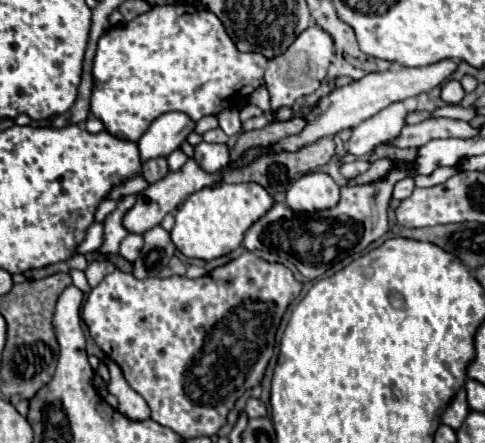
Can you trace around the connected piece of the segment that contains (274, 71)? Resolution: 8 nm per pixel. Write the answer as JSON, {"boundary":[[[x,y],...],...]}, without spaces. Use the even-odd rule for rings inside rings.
{"boundary":[[[309,26],[295,38],[295,42],[283,54],[275,56],[275,60],[269,60],[265,68],[265,84],[269,88],[271,114],[275,114],[283,106],[293,106],[293,102],[301,96],[313,94],[319,88],[321,80],[327,76],[333,52],[333,38],[323,28]]]}

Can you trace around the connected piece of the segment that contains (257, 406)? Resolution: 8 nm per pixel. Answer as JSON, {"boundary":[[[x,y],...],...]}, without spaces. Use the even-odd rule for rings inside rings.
{"boundary":[[[249,398],[247,400],[247,406],[245,406],[245,412],[249,418],[259,418],[259,416],[267,416],[267,408],[261,400],[257,398]]]}

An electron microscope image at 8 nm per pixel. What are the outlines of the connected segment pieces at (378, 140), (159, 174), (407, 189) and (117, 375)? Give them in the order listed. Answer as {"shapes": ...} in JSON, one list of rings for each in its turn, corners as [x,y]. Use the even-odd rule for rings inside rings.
{"shapes":[[[[395,102],[387,108],[383,108],[379,114],[371,116],[369,120],[361,122],[357,128],[353,128],[353,136],[349,142],[345,142],[347,152],[355,156],[369,156],[379,144],[389,142],[399,136],[401,128],[407,124],[407,108],[403,102]]],[[[153,158],[153,160],[147,160],[143,164],[143,178],[149,184],[161,180],[163,176],[167,176],[167,172],[169,172],[169,166],[167,166],[167,160],[165,158]]],[[[407,176],[407,178],[403,178],[403,180],[399,180],[399,182],[395,184],[393,198],[395,198],[395,200],[405,200],[407,196],[411,196],[413,188],[415,188],[415,182],[413,182],[411,176]]],[[[105,358],[105,364],[107,364],[109,372],[111,372],[111,382],[109,382],[107,390],[119,400],[119,408],[117,410],[123,416],[127,414],[131,420],[147,420],[149,414],[151,414],[147,402],[125,382],[121,368],[113,360]]]]}

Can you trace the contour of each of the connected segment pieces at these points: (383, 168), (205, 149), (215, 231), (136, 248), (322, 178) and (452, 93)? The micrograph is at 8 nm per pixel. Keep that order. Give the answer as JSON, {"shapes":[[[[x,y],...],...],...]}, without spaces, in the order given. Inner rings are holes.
{"shapes":[[[[383,158],[383,160],[377,160],[371,164],[371,168],[365,172],[365,174],[359,174],[351,180],[347,180],[347,184],[371,184],[375,180],[381,180],[383,176],[387,176],[387,172],[393,168],[393,162],[389,158]]],[[[201,142],[195,146],[193,160],[205,170],[205,172],[219,172],[223,166],[229,164],[229,148],[225,144],[207,144]]],[[[217,182],[213,186],[201,188],[193,192],[177,210],[175,226],[171,230],[173,244],[187,258],[213,260],[225,256],[241,246],[243,234],[249,230],[249,226],[255,220],[259,220],[263,214],[271,210],[273,202],[275,202],[273,196],[255,182],[247,182],[247,184]]],[[[127,234],[125,240],[123,240],[123,244],[121,244],[121,248],[119,248],[119,254],[125,260],[133,262],[139,256],[141,248],[143,248],[143,236],[139,236],[139,234]]],[[[305,174],[287,190],[287,206],[295,212],[317,212],[339,202],[339,186],[329,174]]],[[[447,80],[443,86],[441,86],[441,98],[447,102],[447,104],[459,104],[465,96],[465,90],[461,88],[461,84],[457,80]]]]}

